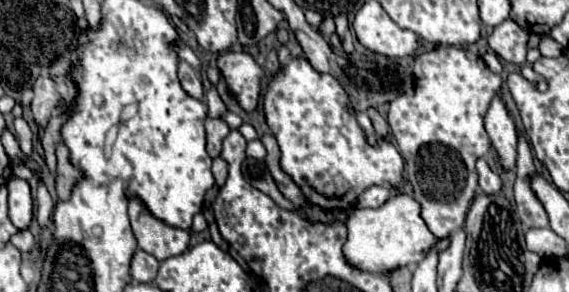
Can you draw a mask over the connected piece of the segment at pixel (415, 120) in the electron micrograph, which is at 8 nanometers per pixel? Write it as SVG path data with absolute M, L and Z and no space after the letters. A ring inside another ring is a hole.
M437 46L431 52L421 54L415 60L413 74L417 86L413 94L403 94L391 102L389 126L397 140L399 152L405 160L405 170L413 186L413 198L421 204L421 218L437 240L449 236L451 230L463 228L467 208L477 192L477 170L475 158L481 158L489 148L489 136L483 128L483 116L489 108L491 98L499 92L501 78L493 74L481 56L453 46Z

